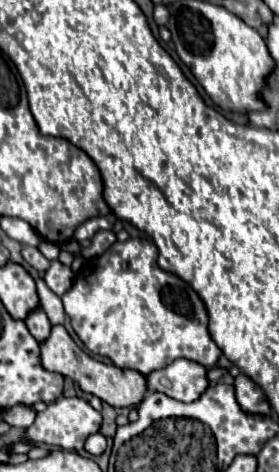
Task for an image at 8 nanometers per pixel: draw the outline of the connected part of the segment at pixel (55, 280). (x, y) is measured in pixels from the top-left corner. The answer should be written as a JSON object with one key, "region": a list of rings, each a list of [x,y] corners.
{"region":[[[53,261],[51,267],[45,271],[45,283],[55,295],[63,295],[75,281],[75,275],[69,267],[59,261]]]}

